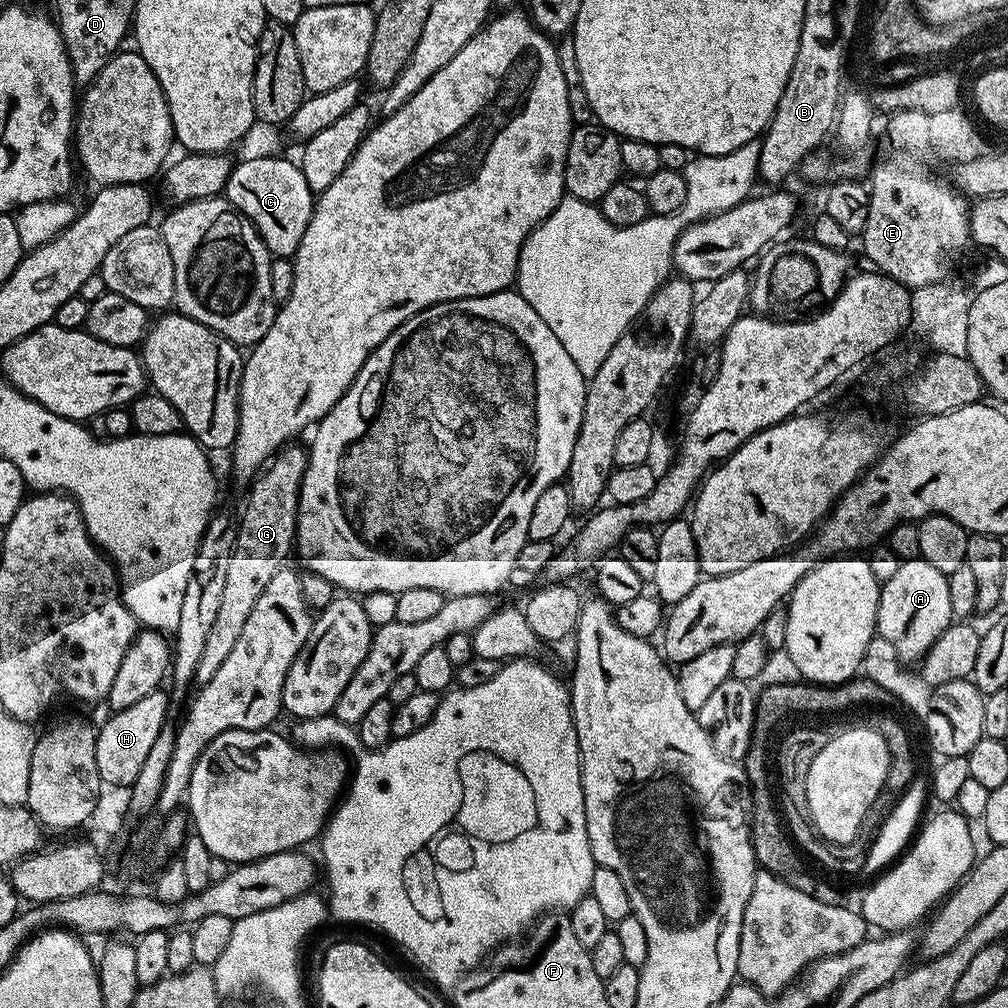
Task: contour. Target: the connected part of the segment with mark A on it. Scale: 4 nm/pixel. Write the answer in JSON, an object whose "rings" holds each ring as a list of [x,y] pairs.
{"rings":[[[919,558],[903,561],[898,574],[894,574],[894,578],[890,578],[890,582],[880,585],[876,630],[880,638],[887,640],[894,646],[901,661],[923,661],[925,654],[931,650],[936,639],[948,629],[953,620],[954,617],[950,610],[948,577],[942,574],[942,570],[934,570],[934,566],[930,566],[930,562]]]}

